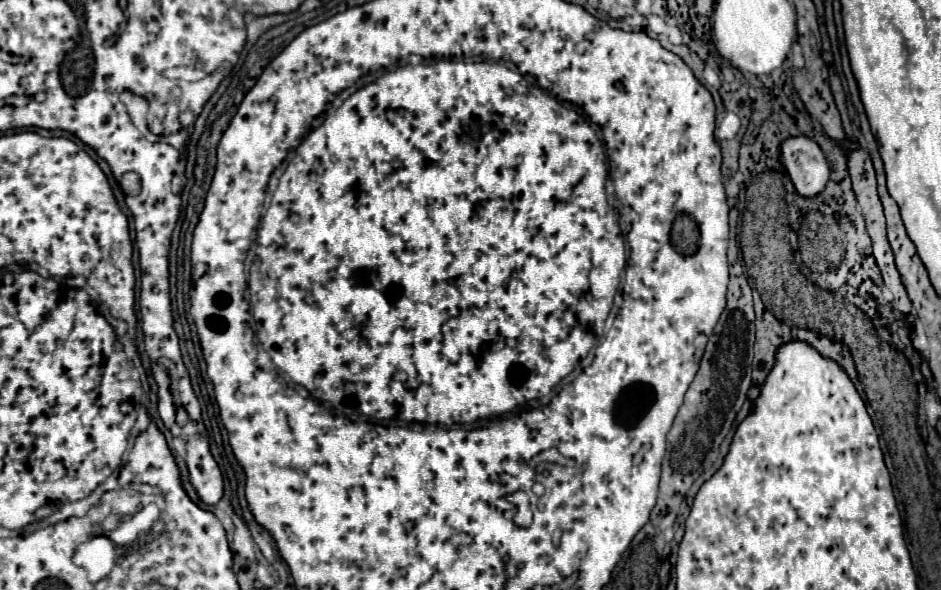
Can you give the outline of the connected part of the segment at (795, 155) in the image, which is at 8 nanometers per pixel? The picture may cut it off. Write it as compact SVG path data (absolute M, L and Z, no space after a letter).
M808 136L788 138L782 144L780 160L800 196L810 198L824 190L830 176L830 164L814 140Z

